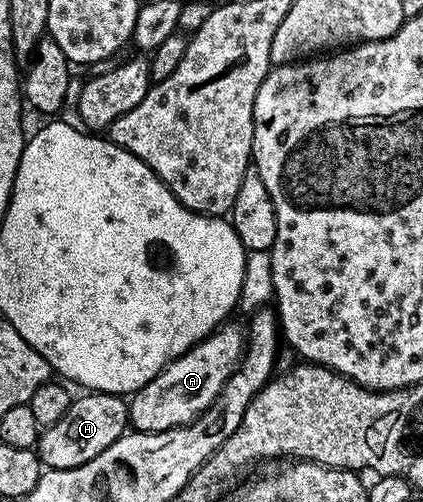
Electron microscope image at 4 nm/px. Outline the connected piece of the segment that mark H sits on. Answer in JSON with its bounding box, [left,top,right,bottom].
[38,391,129,469]

